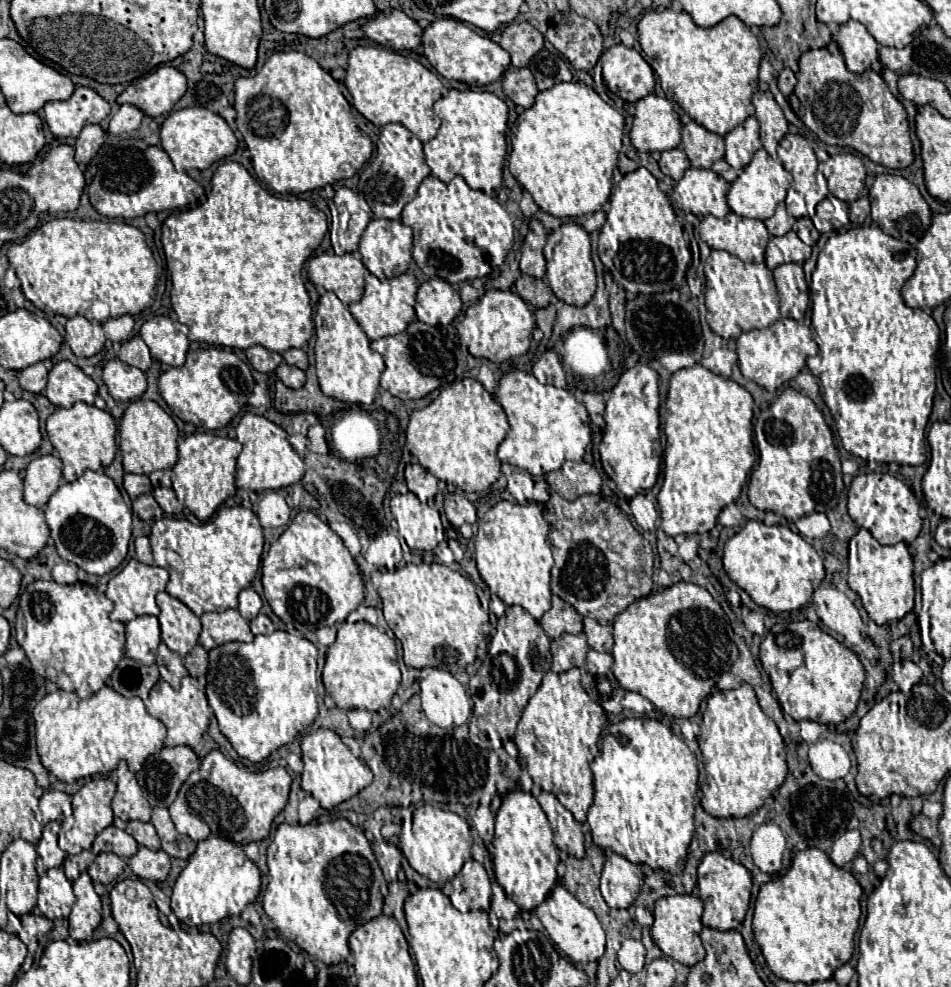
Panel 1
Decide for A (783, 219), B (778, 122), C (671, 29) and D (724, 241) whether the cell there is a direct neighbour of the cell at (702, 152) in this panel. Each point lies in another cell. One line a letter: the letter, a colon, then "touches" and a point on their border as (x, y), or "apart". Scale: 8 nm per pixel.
A: apart
B: apart
C: touches (708, 129)
D: apart

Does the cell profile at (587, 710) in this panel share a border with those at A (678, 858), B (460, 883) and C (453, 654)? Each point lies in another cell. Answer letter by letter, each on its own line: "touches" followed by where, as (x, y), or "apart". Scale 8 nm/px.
A: touches (592, 772)
B: apart
C: apart

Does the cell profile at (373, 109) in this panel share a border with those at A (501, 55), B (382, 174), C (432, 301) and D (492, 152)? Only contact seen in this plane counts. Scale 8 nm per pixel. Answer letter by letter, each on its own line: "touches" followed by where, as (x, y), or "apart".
A: touches (438, 75)
B: touches (405, 127)
C: apart
D: touches (438, 116)

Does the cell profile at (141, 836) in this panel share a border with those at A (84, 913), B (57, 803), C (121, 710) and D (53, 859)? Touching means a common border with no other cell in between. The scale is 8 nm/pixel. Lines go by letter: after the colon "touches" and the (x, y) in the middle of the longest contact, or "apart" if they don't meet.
A: apart
B: apart
C: apart
D: apart

